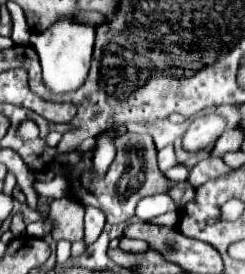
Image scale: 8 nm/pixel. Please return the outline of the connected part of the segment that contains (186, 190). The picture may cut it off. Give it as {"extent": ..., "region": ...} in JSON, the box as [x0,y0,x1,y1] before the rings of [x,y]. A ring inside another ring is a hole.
{"extent":[169,181,195,209],"region":[[[183,181],[183,183],[177,183],[177,187],[173,187],[169,195],[173,197],[173,201],[177,201],[177,209],[181,209],[187,201],[193,201],[195,189],[189,185],[189,181]]]}

